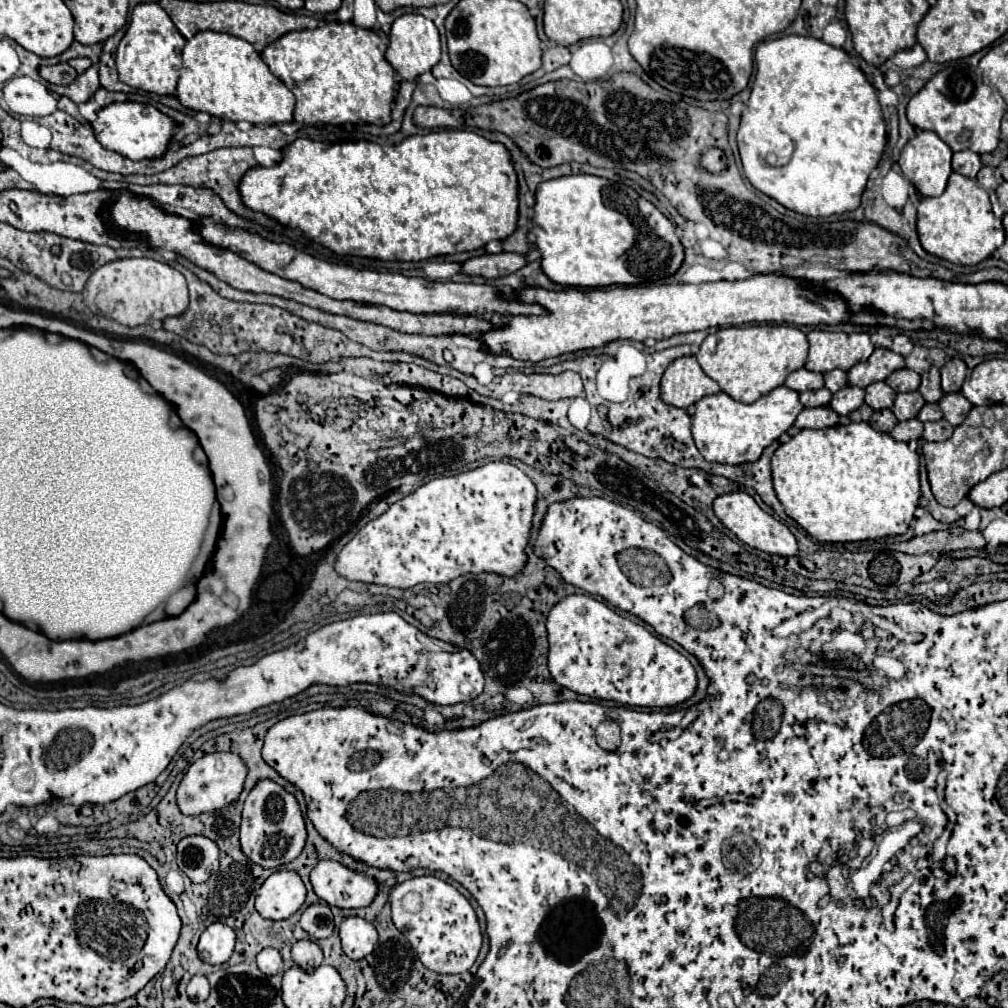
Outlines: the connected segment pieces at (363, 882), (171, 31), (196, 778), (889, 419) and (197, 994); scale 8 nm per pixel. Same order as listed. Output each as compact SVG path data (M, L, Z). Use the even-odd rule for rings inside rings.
M335 861L317 863L311 871L311 885L319 899L341 909L369 907L379 893L379 883L359 871L351 871Z
M141 3L133 9L129 29L117 47L117 71L119 79L135 89L143 89L157 95L173 95L179 69L181 69L181 51L185 39L169 19L169 15L157 3Z
M209 753L197 759L185 773L177 789L177 805L183 815L201 815L205 811L217 811L237 801L247 769L237 753Z
M881 409L881 411L875 411L869 419L869 425L877 431L883 431L883 433L889 433L895 425L897 425L897 417L893 415L891 409Z
M195 975L189 985L187 985L187 995L193 999L193 1001L205 1001L207 995L209 995L209 983L207 983L207 977L205 975Z

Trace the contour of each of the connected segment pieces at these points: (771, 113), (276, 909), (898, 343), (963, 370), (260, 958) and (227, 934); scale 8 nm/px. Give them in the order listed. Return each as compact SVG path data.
M787 35L761 41L755 49L755 63L755 83L736 138L749 183L783 207L809 217L829 217L857 209L865 183L877 167L887 141L887 123L877 89L843 49L815 37Z
M275 871L257 891L255 909L265 919L287 919L305 903L307 889L297 871Z
M897 335L897 337L893 337L893 345L891 345L891 351L895 351L895 353L899 353L899 355L903 355L903 357L907 357L911 351L913 351L913 341L907 337L907 335Z
M953 357L951 361L945 363L945 367L940 370L940 374L945 393L961 391L961 385L963 385L965 375L967 375L967 365L959 357Z
M265 947L259 955L257 955L257 965L265 975L275 975L283 969L283 959L281 953L273 947Z
M213 923L209 925L197 945L199 957L205 963L211 965L221 965L225 963L235 949L235 931L223 923Z

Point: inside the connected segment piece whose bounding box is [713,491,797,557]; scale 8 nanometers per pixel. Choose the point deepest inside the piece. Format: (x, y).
(738, 511)

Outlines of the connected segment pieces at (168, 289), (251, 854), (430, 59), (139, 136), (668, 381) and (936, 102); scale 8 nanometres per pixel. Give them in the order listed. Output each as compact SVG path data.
M119 259L99 267L85 285L85 305L103 317L115 319L121 325L137 327L165 317L181 315L189 305L185 277L167 263L155 259Z
M261 779L245 799L241 823L241 849L257 865L265 869L281 867L301 855L307 841L305 819L293 793L271 779Z
M407 13L397 17L389 33L389 47L385 57L405 81L415 81L421 73L431 71L431 67L435 67L441 59L439 29L435 27L435 23L431 23L431 19L417 13Z
M111 103L97 113L97 121L91 125L97 141L115 153L121 153L127 159L159 159L163 151L167 151L167 143L171 143L171 135L175 135L175 121L161 113L157 107L147 103Z
M693 355L675 359L663 373L661 399L667 405L687 409L705 395L719 393L719 385L703 373Z
M953 61L943 71L933 75L927 85L911 97L907 105L907 119L911 125L935 131L953 151L971 149L979 155L991 153L999 145L999 125L1007 105L999 91L983 83L983 79L965 63Z

